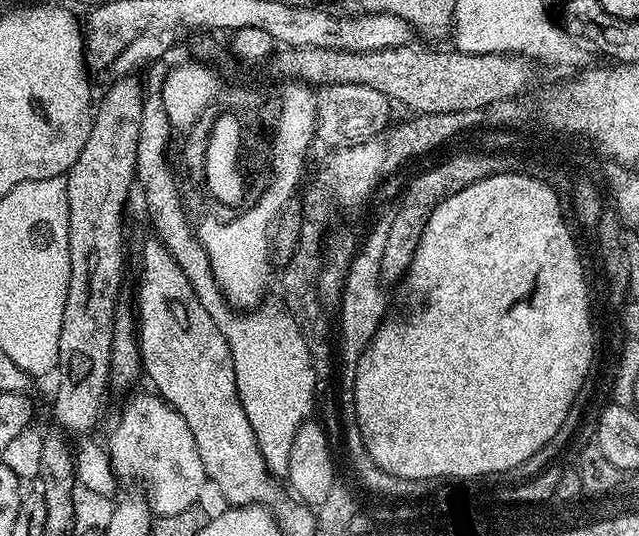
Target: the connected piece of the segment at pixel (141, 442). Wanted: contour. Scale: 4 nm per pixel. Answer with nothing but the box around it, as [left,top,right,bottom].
[110,392,208,517]

